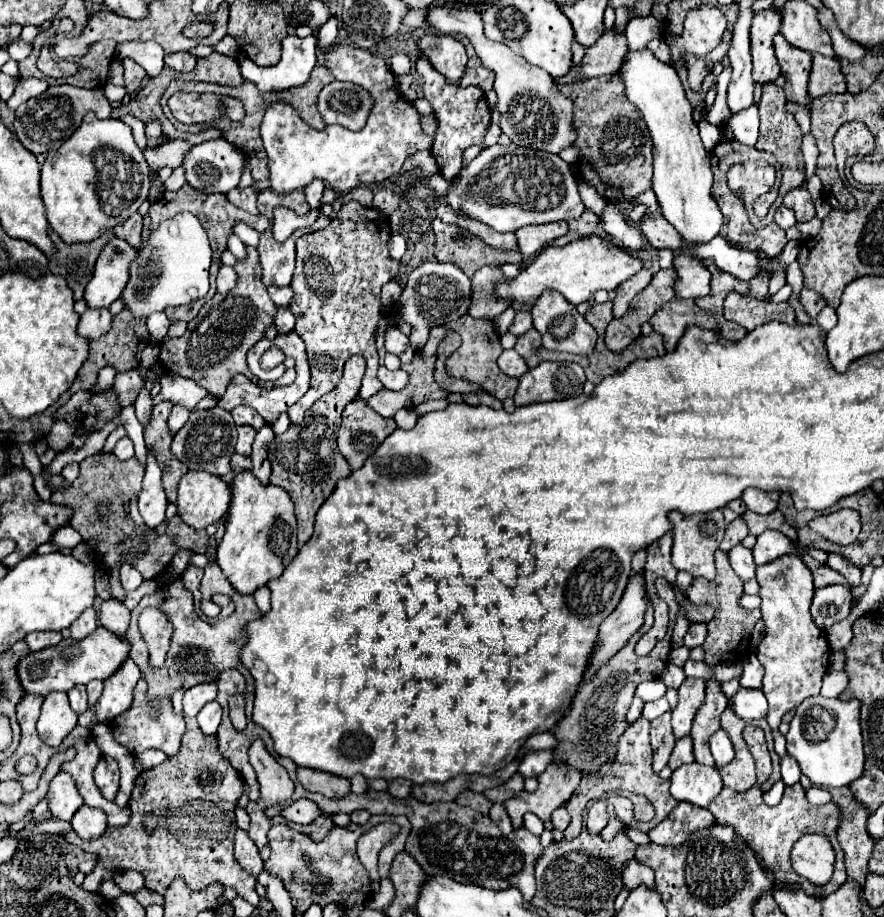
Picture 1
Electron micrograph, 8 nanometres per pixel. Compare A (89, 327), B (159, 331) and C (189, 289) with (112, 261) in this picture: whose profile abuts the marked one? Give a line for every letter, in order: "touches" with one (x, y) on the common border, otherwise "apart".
A: touches (98, 308)
B: apart
C: touches (128, 273)

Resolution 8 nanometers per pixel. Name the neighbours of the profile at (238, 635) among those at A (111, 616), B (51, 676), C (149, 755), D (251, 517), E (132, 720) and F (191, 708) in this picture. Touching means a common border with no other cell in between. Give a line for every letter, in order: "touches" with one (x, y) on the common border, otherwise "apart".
A: touches (128, 623)
B: touches (129, 645)
C: apart
D: touches (228, 581)
E: touches (148, 695)
F: touches (201, 682)

